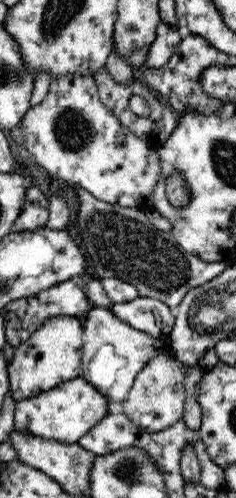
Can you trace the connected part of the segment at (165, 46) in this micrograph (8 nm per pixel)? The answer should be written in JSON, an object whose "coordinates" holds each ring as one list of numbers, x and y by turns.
{"coordinates":[[163,21,157,24,156,40,154,44,151,44,147,54,145,54,145,62,143,62,145,68,159,68,164,64,167,64,167,60,173,56,176,47,181,43,181,36,179,36,178,30,169,25,163,23]]}

